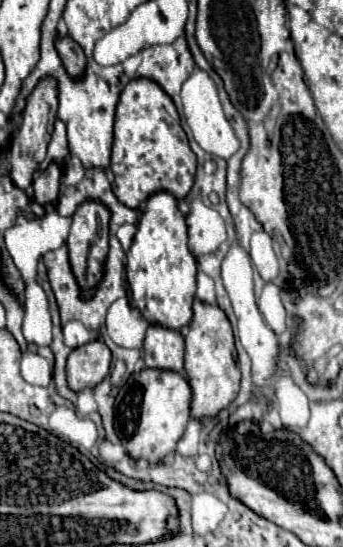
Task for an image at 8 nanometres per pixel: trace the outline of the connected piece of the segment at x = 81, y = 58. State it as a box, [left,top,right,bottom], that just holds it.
[57,37,87,81]

